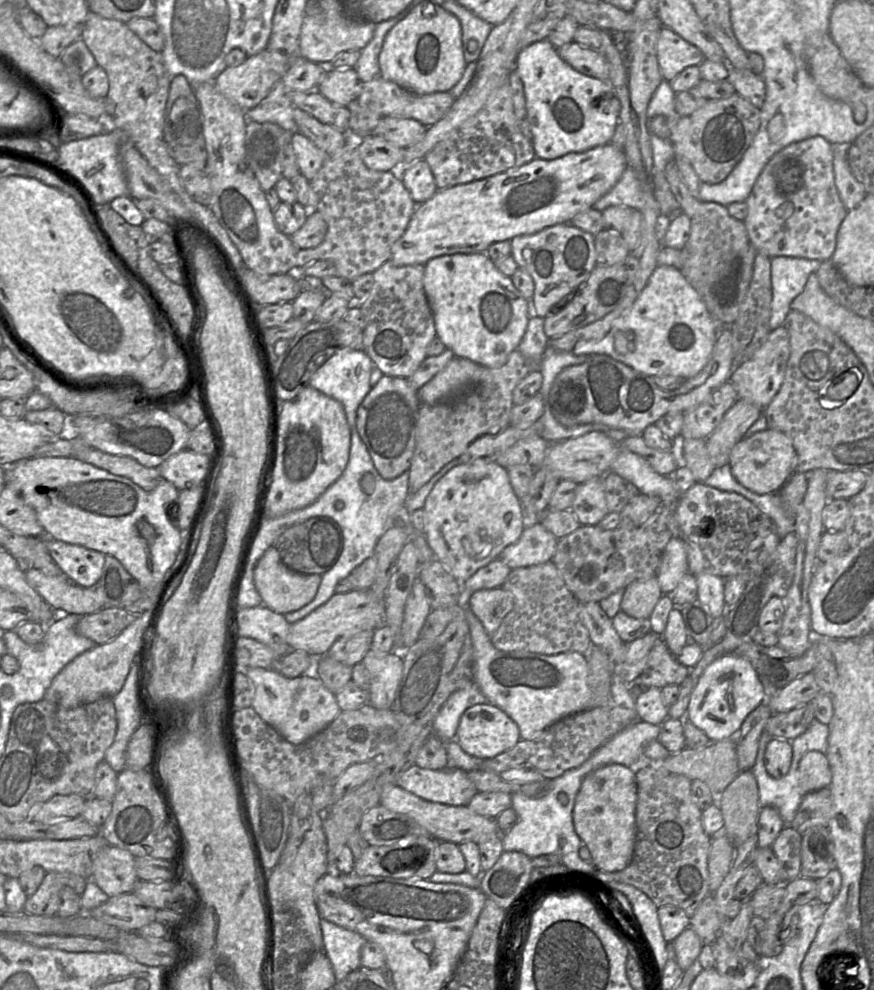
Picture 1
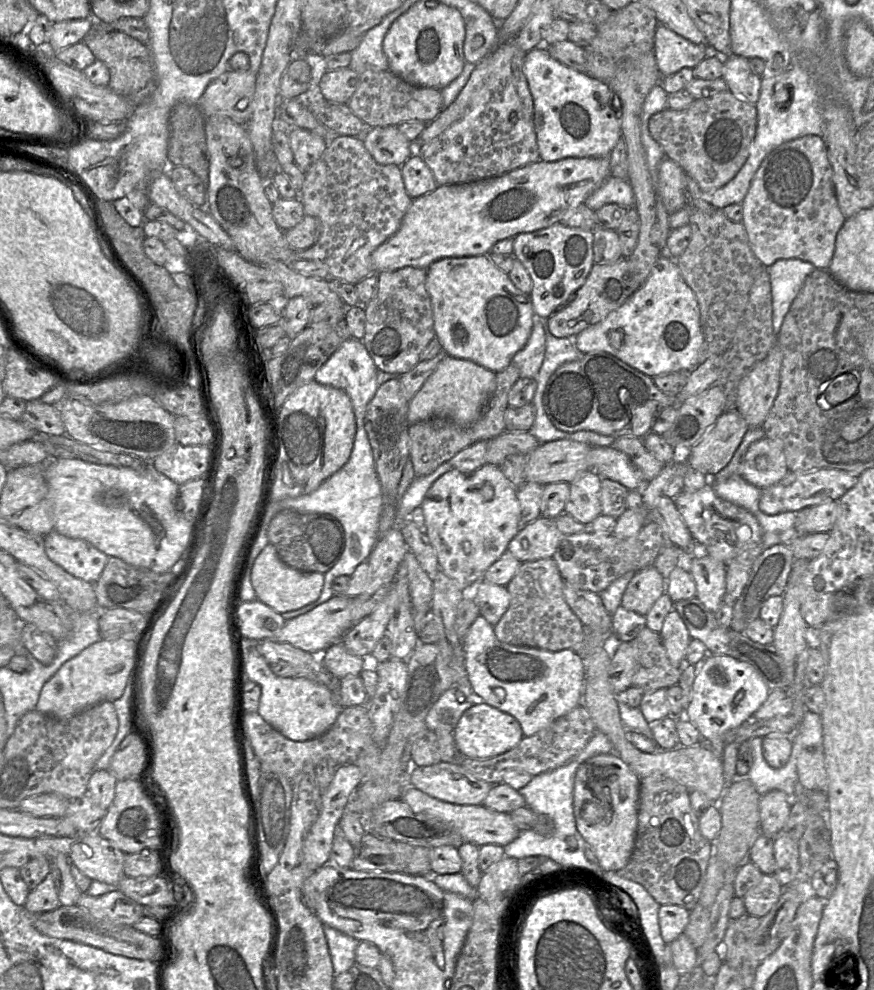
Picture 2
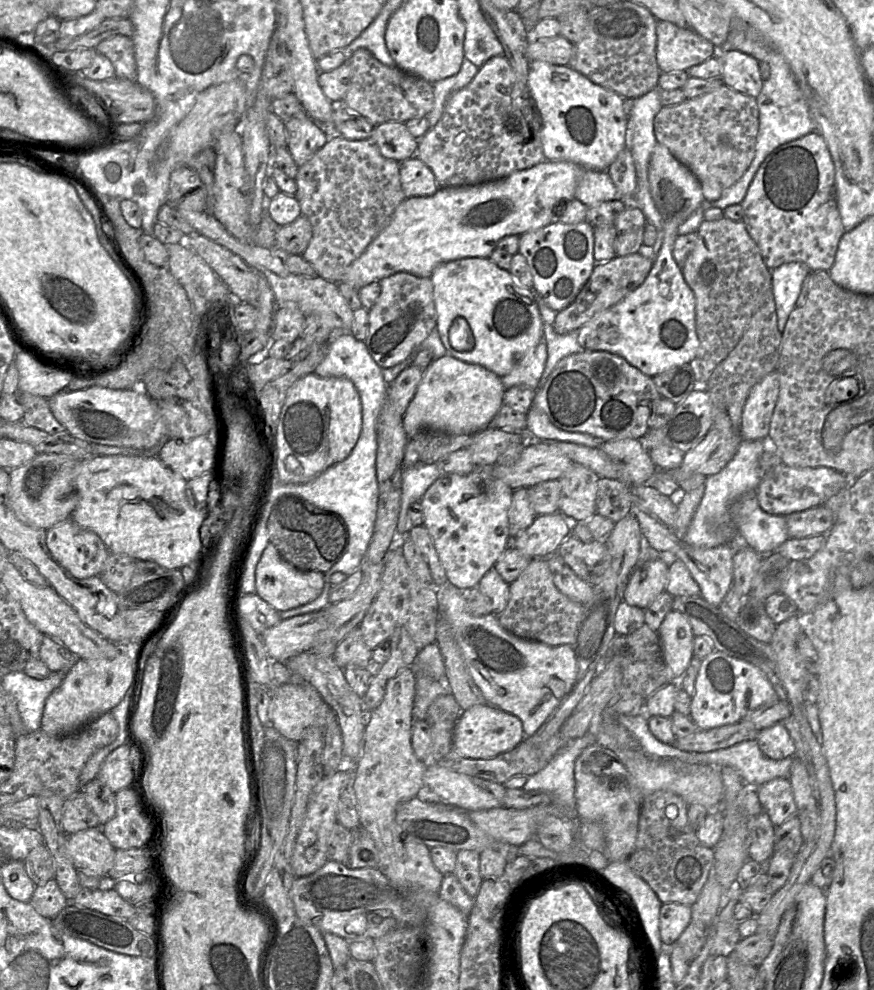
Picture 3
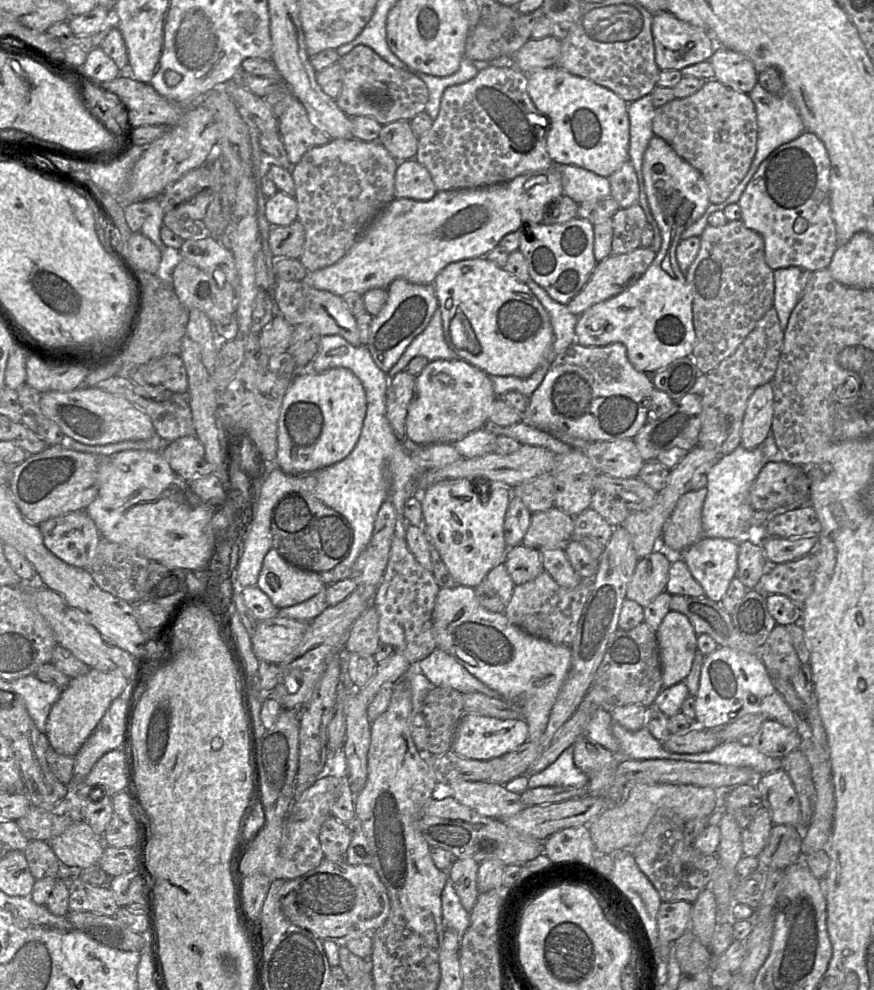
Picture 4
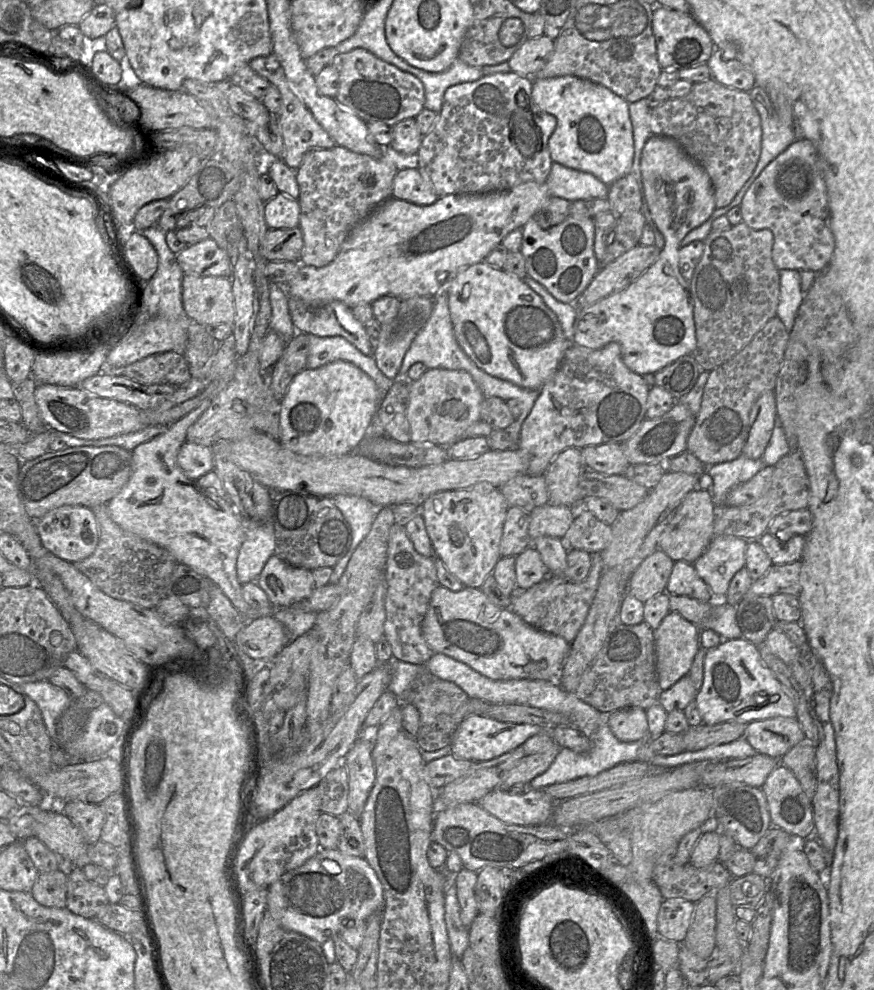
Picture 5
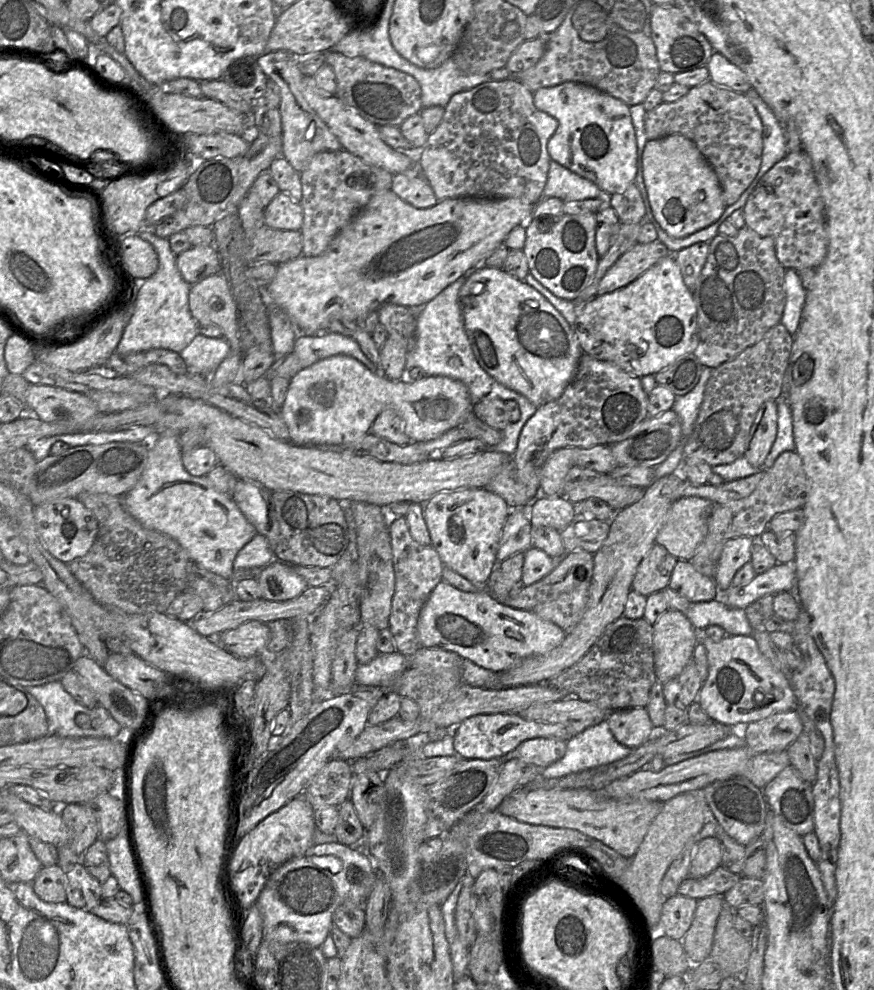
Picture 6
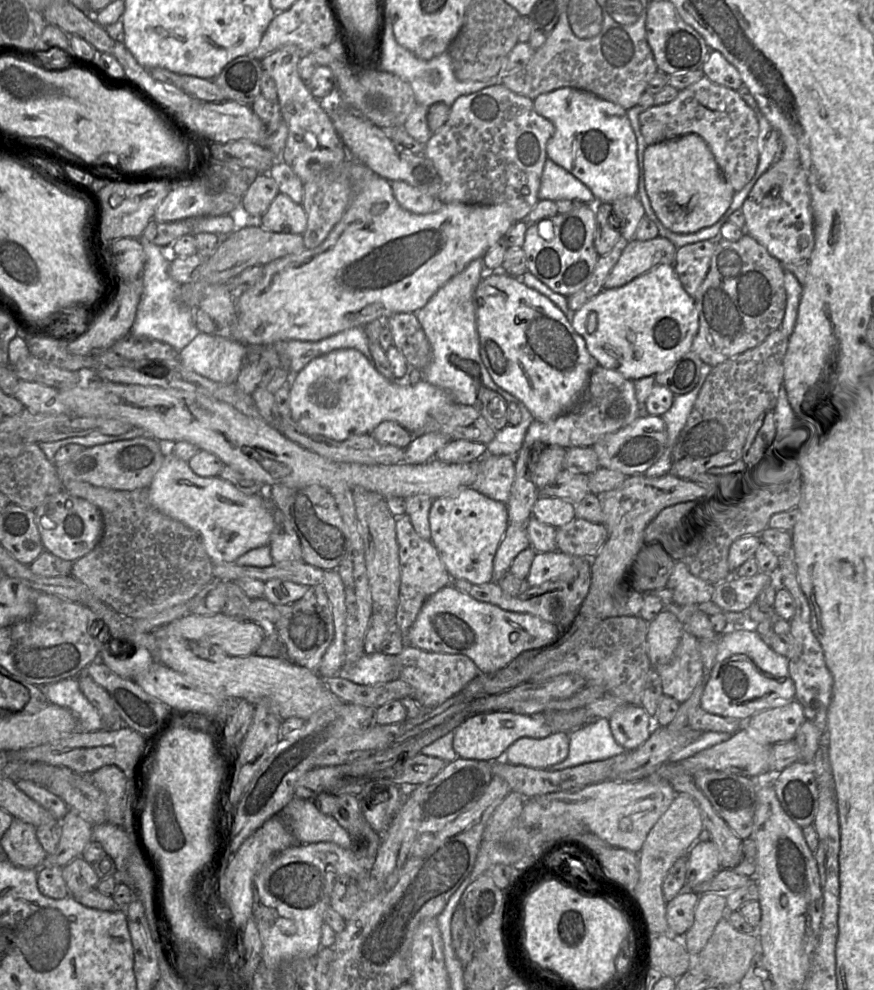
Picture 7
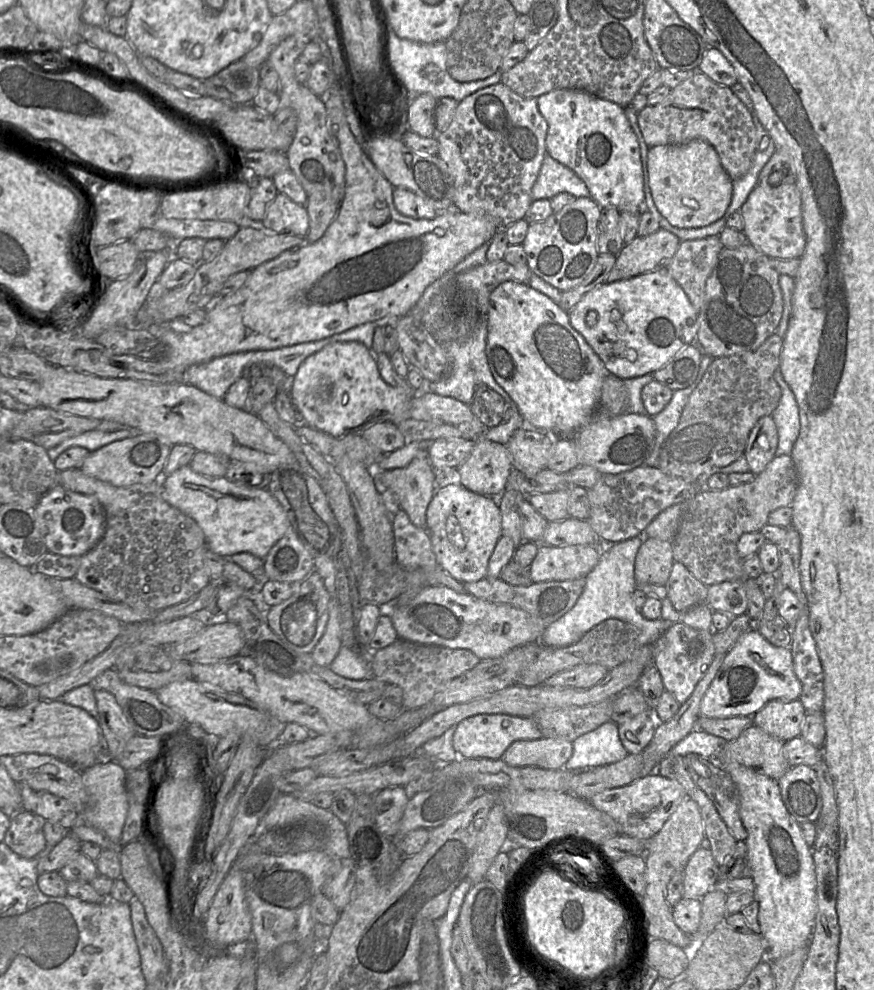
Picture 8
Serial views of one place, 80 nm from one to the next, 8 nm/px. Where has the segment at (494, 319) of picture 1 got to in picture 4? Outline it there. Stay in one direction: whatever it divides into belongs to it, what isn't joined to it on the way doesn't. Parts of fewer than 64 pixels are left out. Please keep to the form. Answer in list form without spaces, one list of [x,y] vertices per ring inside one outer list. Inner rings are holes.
[[[485,257],[453,262],[437,275],[433,286],[445,340],[458,358],[490,376],[527,378],[546,360],[551,365],[554,332],[549,314],[527,284],[504,268]]]

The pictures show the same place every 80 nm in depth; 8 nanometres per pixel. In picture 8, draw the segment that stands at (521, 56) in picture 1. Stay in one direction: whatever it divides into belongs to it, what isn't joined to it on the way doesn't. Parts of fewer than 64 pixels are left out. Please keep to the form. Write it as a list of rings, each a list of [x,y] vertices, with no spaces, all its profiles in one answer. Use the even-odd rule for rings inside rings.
[[[567,88],[555,89],[540,95],[537,97],[537,106],[538,110],[548,123],[548,132],[546,136],[546,151],[548,155],[573,170],[585,182],[590,191],[590,197],[602,208],[606,206],[614,206],[619,211],[641,213],[644,209],[645,193],[640,146],[637,136],[624,112],[624,107],[621,107],[613,101],[597,97],[585,91]]]

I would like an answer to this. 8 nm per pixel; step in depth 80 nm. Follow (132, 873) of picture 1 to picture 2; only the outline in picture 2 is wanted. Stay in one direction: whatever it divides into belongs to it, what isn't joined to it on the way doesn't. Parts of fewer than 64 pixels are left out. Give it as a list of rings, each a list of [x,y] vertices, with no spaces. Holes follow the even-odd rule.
[[[97,832],[78,835],[72,843],[69,859],[77,869],[92,881],[117,887],[125,877],[125,854]]]

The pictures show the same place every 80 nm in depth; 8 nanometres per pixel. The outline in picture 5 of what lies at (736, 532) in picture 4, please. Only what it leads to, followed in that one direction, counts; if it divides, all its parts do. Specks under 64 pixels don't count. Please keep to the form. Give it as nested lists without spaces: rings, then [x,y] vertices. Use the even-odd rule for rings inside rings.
[[[743,454],[734,460],[707,467],[707,473],[713,481],[710,494],[714,506],[726,506],[725,499],[728,492],[750,480],[764,467],[765,463],[762,459],[751,459]]]

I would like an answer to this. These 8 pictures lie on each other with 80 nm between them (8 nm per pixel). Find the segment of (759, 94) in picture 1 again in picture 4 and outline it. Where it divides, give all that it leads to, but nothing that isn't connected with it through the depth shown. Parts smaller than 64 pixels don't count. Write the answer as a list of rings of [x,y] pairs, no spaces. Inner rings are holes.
[[[716,47],[708,60],[714,69],[714,78],[722,84],[749,94],[758,83],[758,73],[751,60],[740,52]]]

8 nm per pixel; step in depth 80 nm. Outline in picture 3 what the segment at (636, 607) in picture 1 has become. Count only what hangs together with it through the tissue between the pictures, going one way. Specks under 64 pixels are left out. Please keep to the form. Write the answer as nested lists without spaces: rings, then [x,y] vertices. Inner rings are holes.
[[[662,558],[645,561],[632,571],[623,593],[623,601],[646,609],[666,591],[669,564]]]

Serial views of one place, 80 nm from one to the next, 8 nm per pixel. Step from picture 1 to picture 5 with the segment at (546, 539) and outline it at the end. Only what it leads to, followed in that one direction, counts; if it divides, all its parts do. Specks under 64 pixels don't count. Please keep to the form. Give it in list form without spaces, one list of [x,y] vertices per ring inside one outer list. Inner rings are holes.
[[[549,502],[544,505],[535,507],[529,513],[529,516],[530,516],[530,524],[528,528],[528,534],[531,539],[531,545],[532,545],[532,540],[538,537],[541,537],[541,536],[549,536],[549,537],[555,537],[555,538],[562,539],[565,533],[567,532],[567,530],[569,529],[570,525],[572,524],[572,522],[574,521],[575,511],[574,511],[574,507],[567,507],[563,505],[553,505]]]

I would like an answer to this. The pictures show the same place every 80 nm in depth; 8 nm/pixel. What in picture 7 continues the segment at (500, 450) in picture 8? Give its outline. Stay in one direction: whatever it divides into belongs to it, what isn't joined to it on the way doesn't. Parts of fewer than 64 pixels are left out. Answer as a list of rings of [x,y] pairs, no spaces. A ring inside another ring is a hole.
[[[486,453],[480,459],[479,472],[472,488],[507,503],[515,476],[514,457]]]

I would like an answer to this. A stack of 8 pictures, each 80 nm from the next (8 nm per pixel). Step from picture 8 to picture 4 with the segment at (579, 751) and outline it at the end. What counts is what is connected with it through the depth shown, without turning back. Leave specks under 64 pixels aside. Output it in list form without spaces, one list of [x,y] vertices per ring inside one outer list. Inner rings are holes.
[[[614,723],[612,733],[620,745],[620,755],[616,755],[618,759],[667,759],[670,754],[681,754],[666,750],[646,726],[637,731],[629,731]],[[574,744],[566,748],[547,768],[537,773],[529,773],[528,788],[542,786],[562,786],[586,789],[588,777],[574,764]]]

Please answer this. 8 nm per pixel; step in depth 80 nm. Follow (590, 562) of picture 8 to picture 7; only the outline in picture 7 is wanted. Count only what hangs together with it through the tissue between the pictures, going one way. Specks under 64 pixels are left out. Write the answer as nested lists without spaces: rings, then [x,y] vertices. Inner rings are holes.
[[[558,550],[552,552],[535,551],[525,581],[529,586],[535,586],[551,579],[557,579],[574,567],[575,558],[577,556]]]

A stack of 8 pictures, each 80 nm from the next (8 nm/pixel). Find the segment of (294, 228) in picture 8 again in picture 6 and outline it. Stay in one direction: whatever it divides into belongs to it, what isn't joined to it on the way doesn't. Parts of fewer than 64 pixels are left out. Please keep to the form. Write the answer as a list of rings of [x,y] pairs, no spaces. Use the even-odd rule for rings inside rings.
[[[280,191],[264,210],[264,225],[277,230],[301,231],[303,208],[300,202]]]

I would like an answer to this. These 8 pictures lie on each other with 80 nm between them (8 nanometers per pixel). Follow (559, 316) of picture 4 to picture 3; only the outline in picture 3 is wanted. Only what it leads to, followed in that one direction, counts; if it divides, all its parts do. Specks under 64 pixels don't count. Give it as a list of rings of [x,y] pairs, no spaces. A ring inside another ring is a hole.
[[[539,299],[538,306],[543,320],[543,339],[547,344],[547,360],[539,381],[538,388],[540,388],[562,358],[570,354],[582,352],[584,349],[578,343],[578,331],[572,331],[567,334],[555,332],[553,324],[558,312],[547,307]]]

